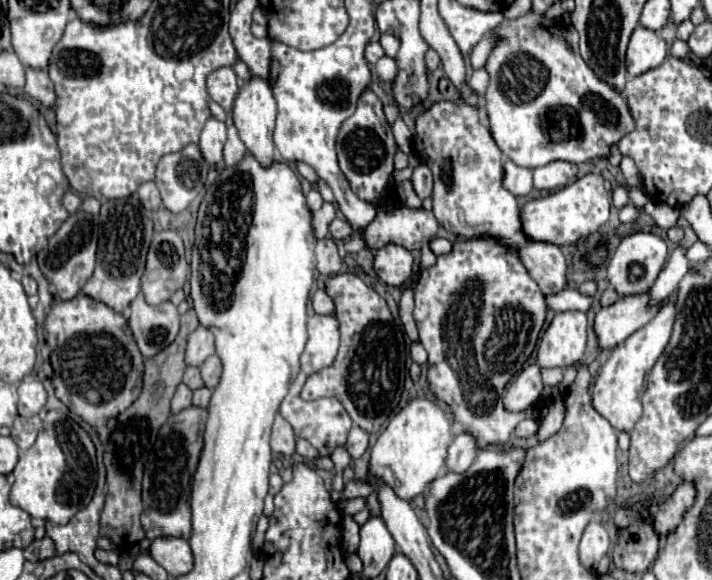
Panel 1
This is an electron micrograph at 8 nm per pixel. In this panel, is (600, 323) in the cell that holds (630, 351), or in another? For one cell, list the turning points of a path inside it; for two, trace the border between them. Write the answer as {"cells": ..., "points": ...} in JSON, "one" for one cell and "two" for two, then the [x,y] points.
{"cells":"two","points":[[609,352],[618,345],[625,343],[626,339],[632,333],[638,331],[640,327],[644,327],[646,323],[652,321],[667,304],[674,302]]}

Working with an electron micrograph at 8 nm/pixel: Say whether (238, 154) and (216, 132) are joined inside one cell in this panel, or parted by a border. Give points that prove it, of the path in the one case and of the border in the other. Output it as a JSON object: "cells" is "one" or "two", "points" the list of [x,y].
{"cells":"two","points":[[226,167],[224,163],[223,150],[224,145],[227,141],[227,123]]}

